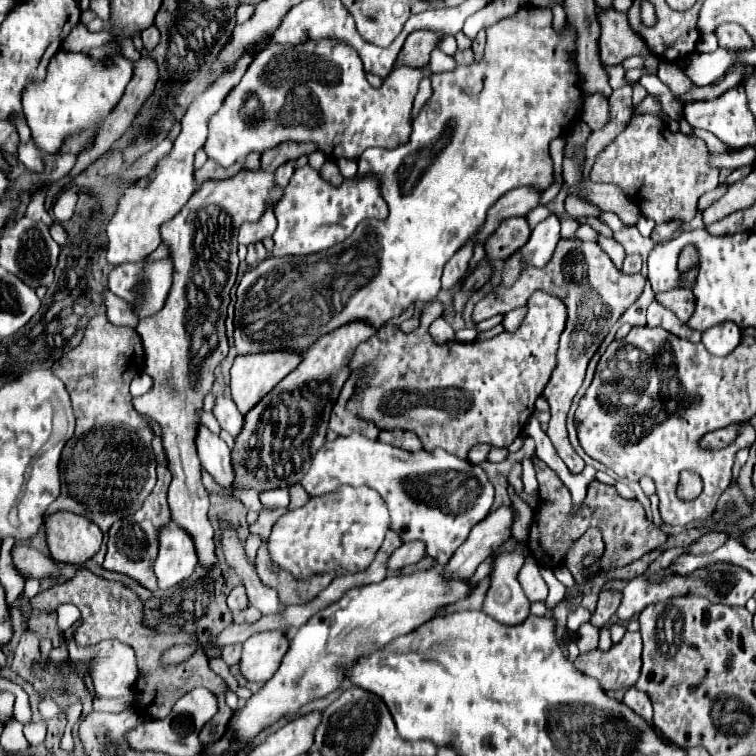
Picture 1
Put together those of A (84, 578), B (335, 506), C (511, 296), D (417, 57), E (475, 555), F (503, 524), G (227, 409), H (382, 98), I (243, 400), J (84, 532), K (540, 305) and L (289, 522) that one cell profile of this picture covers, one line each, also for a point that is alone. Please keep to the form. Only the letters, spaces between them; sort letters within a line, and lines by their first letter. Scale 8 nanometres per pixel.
A
B L
C
D
E F
G
H
I
J
K

